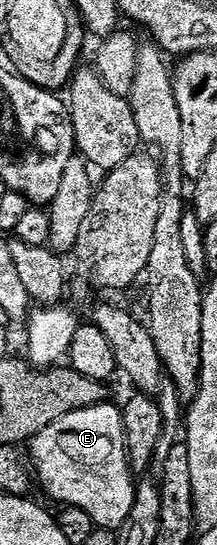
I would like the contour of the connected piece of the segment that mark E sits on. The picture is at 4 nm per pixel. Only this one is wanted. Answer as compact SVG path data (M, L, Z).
M115 402L99 403L90 409L78 409L78 413L66 413L62 421L54 421L36 438L31 440L30 462L35 478L56 505L86 509L97 527L118 529L130 517L136 500L136 484L132 466L128 464L128 450L124 440L124 416Z

